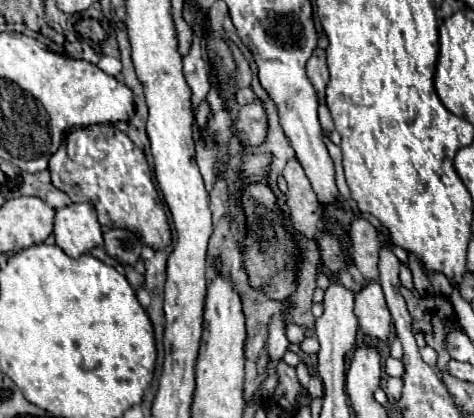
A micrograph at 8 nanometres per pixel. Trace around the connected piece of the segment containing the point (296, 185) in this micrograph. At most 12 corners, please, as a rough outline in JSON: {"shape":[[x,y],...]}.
{"shape":[[294,157],[286,163],[288,207],[294,227],[312,239],[320,209]]}

